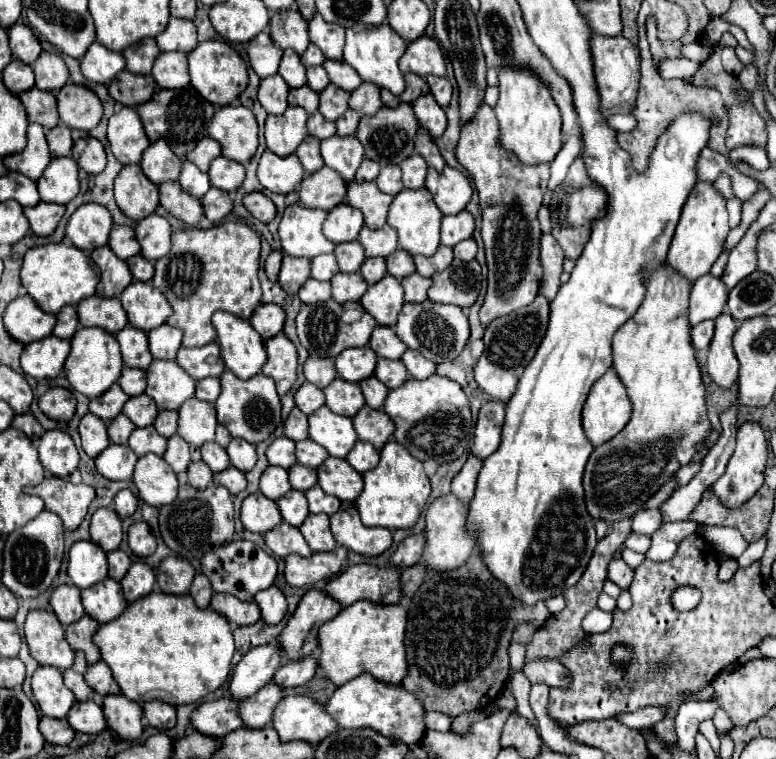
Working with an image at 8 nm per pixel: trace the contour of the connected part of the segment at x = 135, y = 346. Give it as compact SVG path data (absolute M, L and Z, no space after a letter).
M126 326L116 334L116 340L120 342L120 350L122 350L122 358L126 366L142 368L142 370L150 366L152 354L148 350L148 338L144 330Z

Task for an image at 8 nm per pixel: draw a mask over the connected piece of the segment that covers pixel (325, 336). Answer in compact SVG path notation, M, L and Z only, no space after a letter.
M334 300L328 302L314 302L314 304L304 304L296 316L296 328L298 328L298 338L302 346L310 352L312 358L336 358L342 350L352 348L352 346L366 346L370 340L370 334L376 326L376 320L368 312L362 312L362 316L354 322L344 322L342 308L348 308L348 304L338 304Z

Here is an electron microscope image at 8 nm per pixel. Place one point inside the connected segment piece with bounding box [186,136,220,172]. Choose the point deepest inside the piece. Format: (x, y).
(208, 149)

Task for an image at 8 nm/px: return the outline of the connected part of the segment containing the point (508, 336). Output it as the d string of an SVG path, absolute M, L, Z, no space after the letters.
M538 294L532 304L520 308L518 312L502 316L500 320L492 320L492 324L486 328L486 334L484 334L486 348L474 368L474 378L476 378L478 386L486 394L490 394L490 398L502 400L502 402L508 402L512 398L524 368L534 358L534 354L546 334L548 314L550 314L550 302L542 294Z

